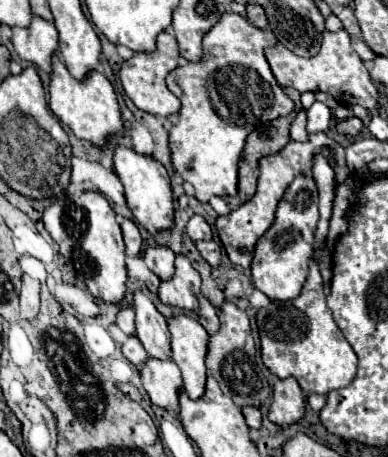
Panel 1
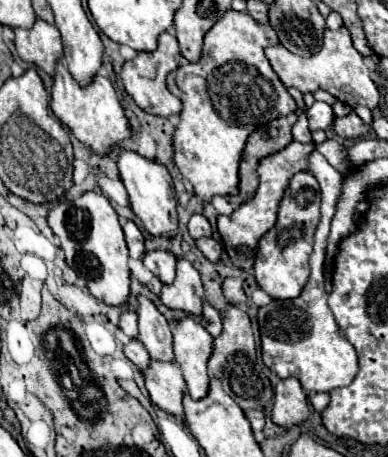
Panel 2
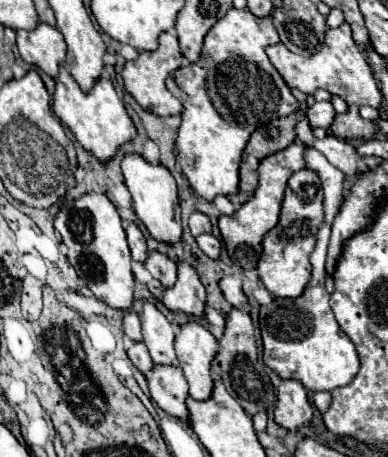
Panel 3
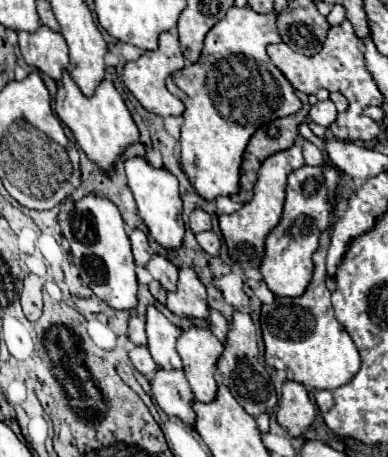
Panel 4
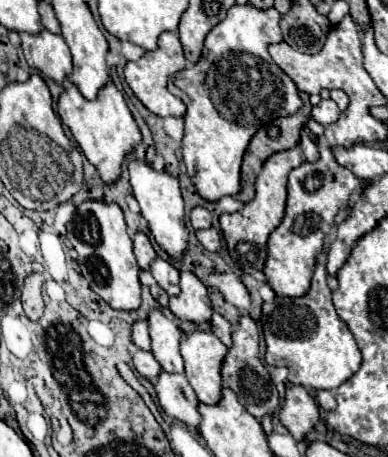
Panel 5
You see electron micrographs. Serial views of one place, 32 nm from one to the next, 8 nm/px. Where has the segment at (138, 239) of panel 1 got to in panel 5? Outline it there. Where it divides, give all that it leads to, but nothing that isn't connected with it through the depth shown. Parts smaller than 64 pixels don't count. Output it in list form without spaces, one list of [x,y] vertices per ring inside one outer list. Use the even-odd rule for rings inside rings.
[[[134,232],[132,242],[134,242],[134,256],[136,256],[138,266],[142,270],[148,270],[150,268],[150,262],[156,258],[156,252],[154,252],[148,236],[144,232]]]

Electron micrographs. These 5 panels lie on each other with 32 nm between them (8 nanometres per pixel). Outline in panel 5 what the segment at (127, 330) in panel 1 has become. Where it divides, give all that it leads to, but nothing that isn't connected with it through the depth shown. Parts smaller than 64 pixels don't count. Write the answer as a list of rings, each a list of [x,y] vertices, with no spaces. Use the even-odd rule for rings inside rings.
[[[134,320],[132,324],[132,340],[138,348],[144,348],[144,350],[150,350],[150,344],[148,344],[148,322],[146,320]]]

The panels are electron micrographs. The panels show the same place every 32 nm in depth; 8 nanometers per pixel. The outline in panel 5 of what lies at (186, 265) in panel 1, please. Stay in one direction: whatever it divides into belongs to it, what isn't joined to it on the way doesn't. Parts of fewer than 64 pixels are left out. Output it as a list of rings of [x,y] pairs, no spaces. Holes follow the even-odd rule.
[[[190,270],[180,272],[180,294],[170,296],[168,308],[174,316],[188,322],[208,322],[212,316],[208,290]]]

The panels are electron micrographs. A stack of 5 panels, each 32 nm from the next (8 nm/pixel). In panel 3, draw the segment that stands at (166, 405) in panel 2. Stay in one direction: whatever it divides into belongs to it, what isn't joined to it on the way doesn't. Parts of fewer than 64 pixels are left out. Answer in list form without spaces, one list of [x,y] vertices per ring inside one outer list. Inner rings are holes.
[[[154,364],[154,368],[146,374],[150,400],[162,408],[166,414],[176,416],[180,420],[188,420],[188,410],[184,408],[184,400],[188,398],[188,382],[178,366]]]

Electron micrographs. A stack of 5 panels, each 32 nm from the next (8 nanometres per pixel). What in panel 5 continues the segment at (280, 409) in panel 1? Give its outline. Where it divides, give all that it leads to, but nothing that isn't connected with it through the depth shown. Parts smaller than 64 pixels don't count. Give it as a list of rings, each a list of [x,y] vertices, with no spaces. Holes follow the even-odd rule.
[[[286,386],[280,422],[290,430],[296,440],[302,440],[318,422],[318,406],[302,386]]]

